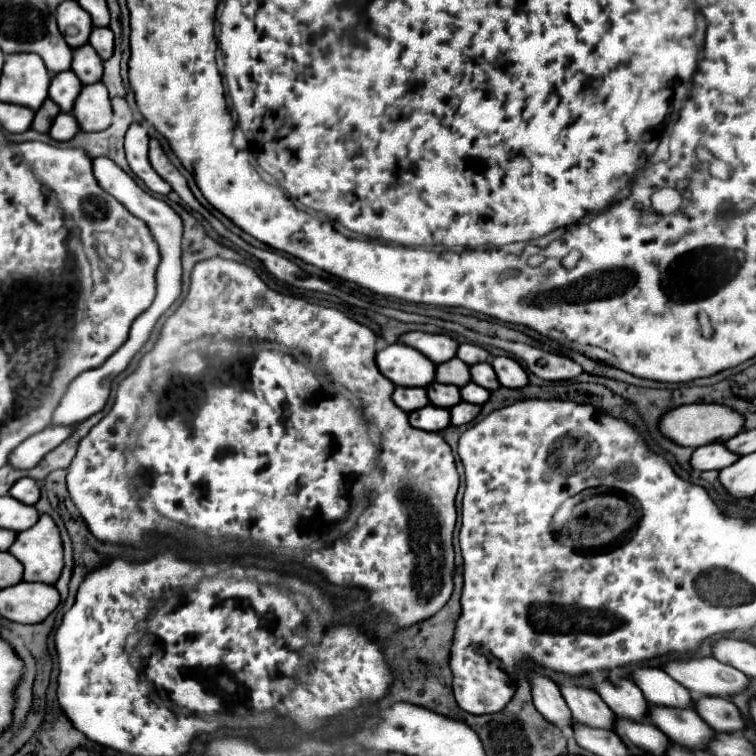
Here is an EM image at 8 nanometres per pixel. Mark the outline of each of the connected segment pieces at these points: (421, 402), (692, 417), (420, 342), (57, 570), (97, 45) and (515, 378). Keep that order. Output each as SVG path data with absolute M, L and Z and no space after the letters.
M397 386L393 392L393 402L405 412L413 412L417 408L425 408L429 404L429 396L427 396L425 388Z
M685 404L685 406L673 408L665 414L661 418L659 430L663 436L671 438L673 442L677 442L681 446L699 448L699 446L705 446L711 442L727 442L737 432L741 432L743 426L745 426L743 414L739 414L737 410L733 410L725 404Z
M407 332L403 342L423 352L435 364L443 364L457 354L459 344L447 334L427 334L427 332Z
M41 514L39 522L19 532L9 552L25 566L25 582L55 584L63 570L63 544L59 528L49 514Z
M93 28L89 36L89 44L95 48L95 52L101 56L101 60L109 60L113 56L113 32L109 28Z
M497 356L493 360L493 368L497 372L501 386L505 388L521 388L527 384L527 372L521 368L521 364L515 358Z

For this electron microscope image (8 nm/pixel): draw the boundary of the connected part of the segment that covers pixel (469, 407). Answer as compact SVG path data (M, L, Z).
M459 402L457 406L453 406L451 412L451 424L453 426L461 426L461 424L469 424L477 414L479 414L481 406L477 404L469 404L469 402Z

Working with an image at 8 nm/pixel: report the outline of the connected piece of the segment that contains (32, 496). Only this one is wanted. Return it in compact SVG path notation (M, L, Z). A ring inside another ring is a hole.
M21 478L15 482L15 486L9 490L9 494L23 504L35 504L39 500L39 486L33 478Z

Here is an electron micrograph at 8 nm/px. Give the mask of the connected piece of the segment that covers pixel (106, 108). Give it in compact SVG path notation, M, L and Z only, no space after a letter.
M103 82L83 86L71 114L77 118L83 132L101 132L113 124L111 98Z

